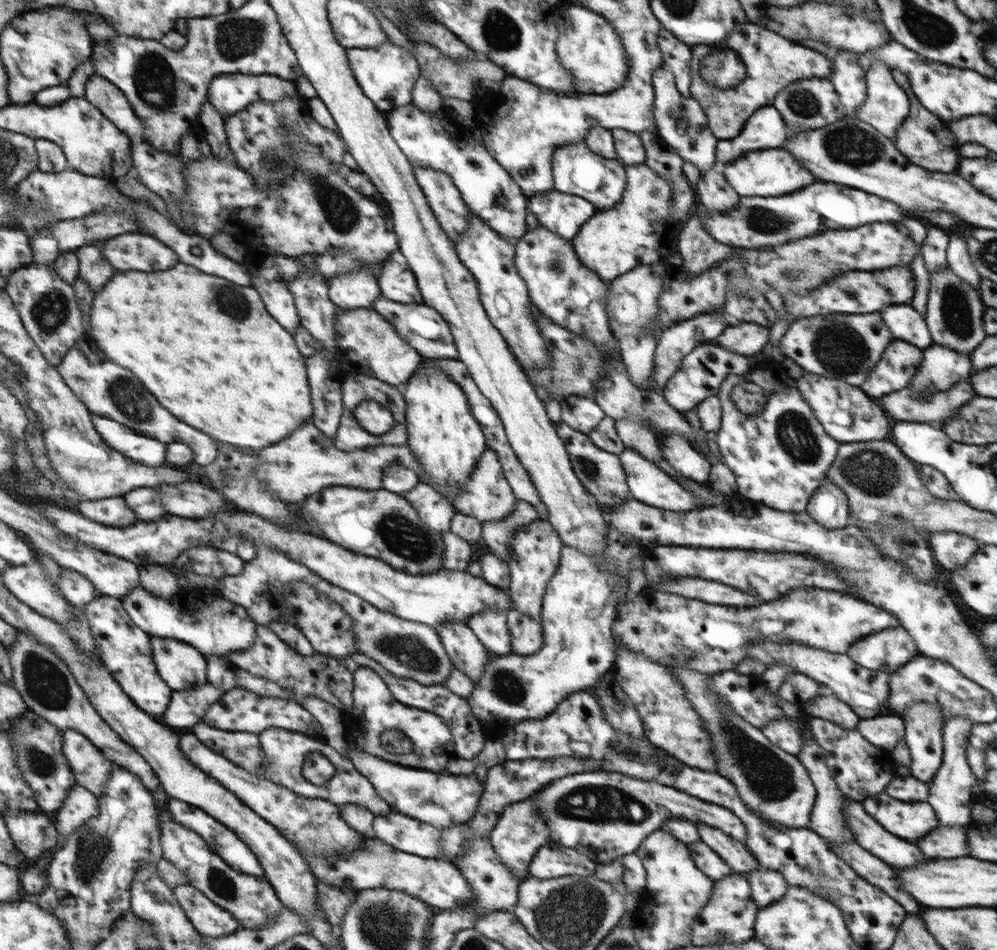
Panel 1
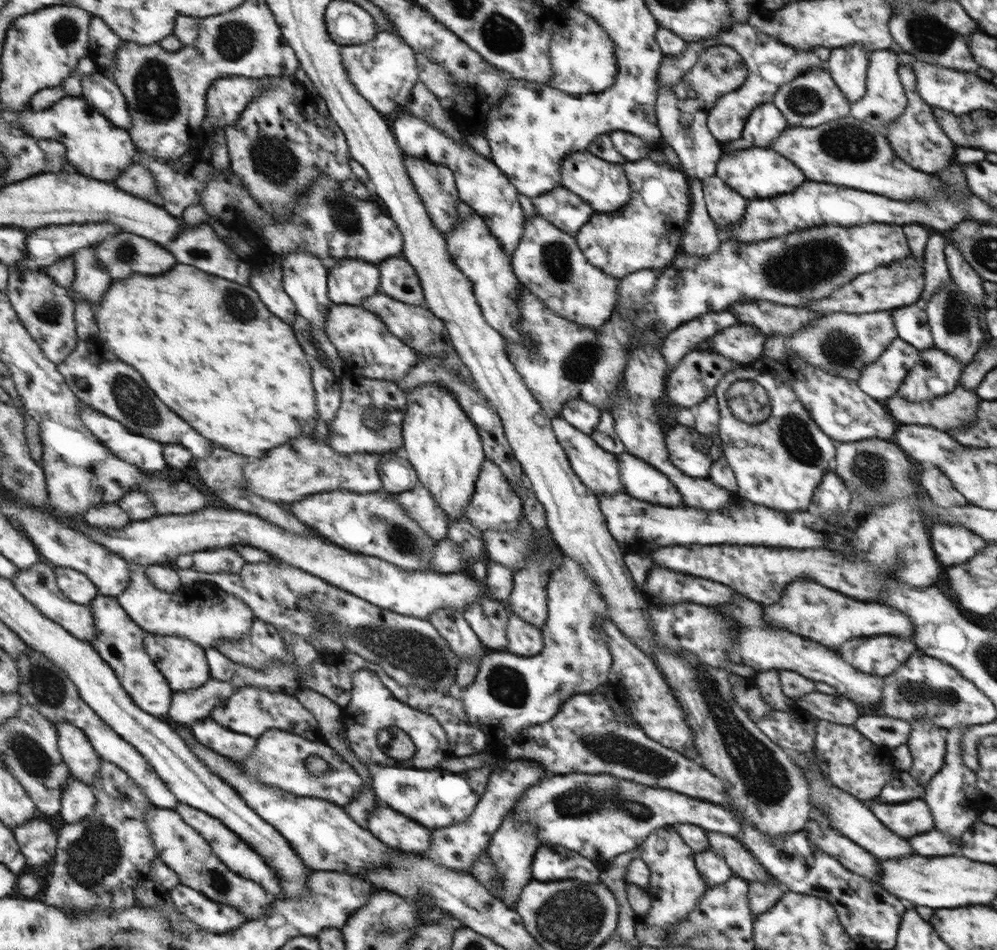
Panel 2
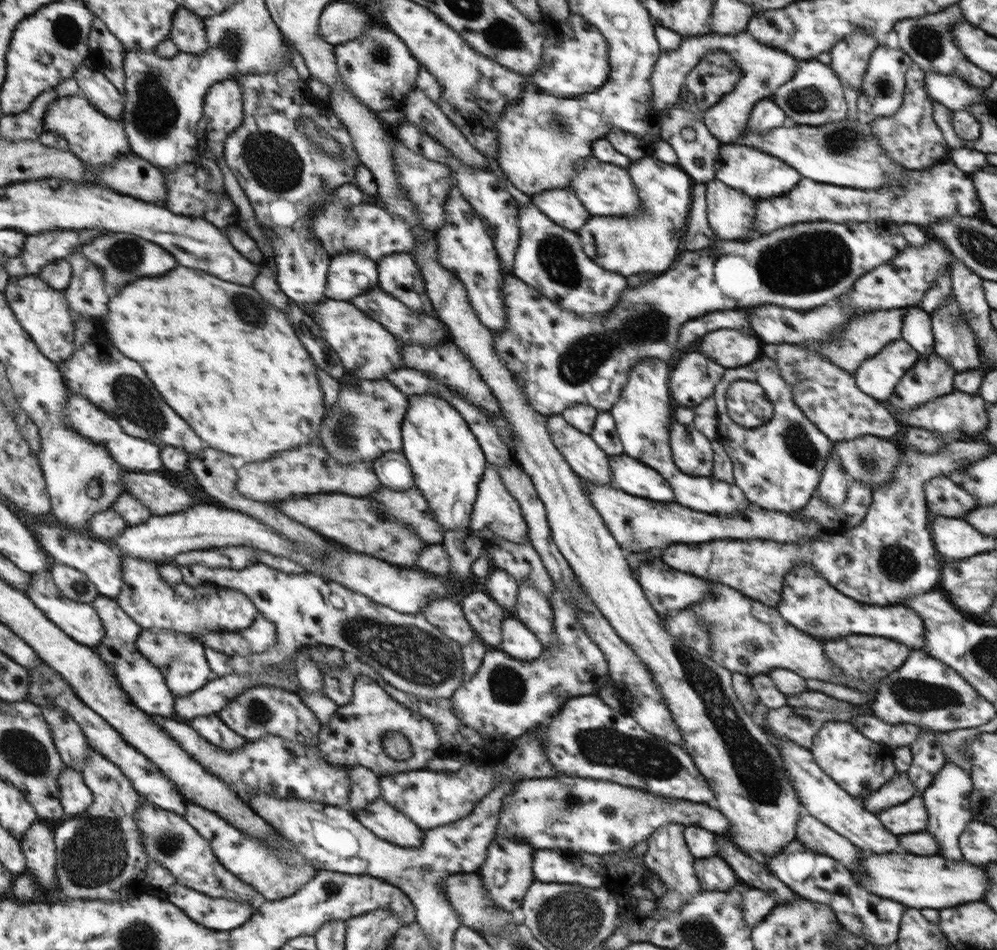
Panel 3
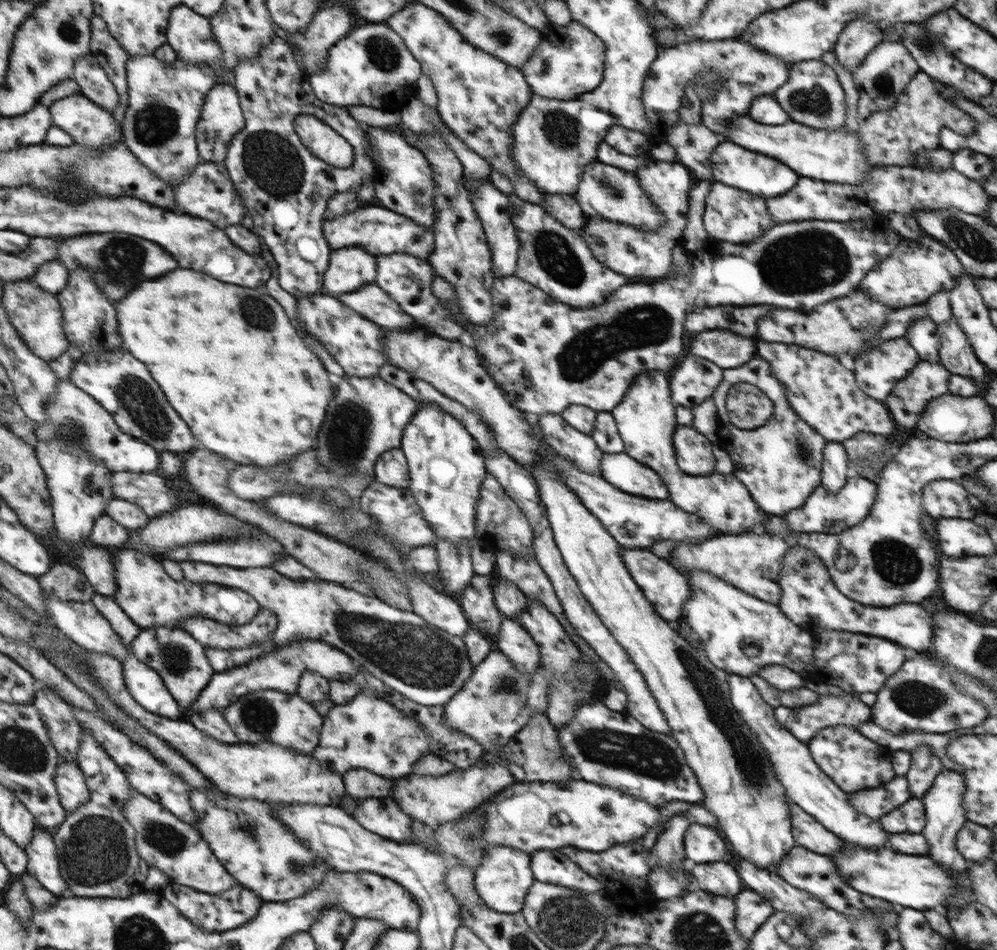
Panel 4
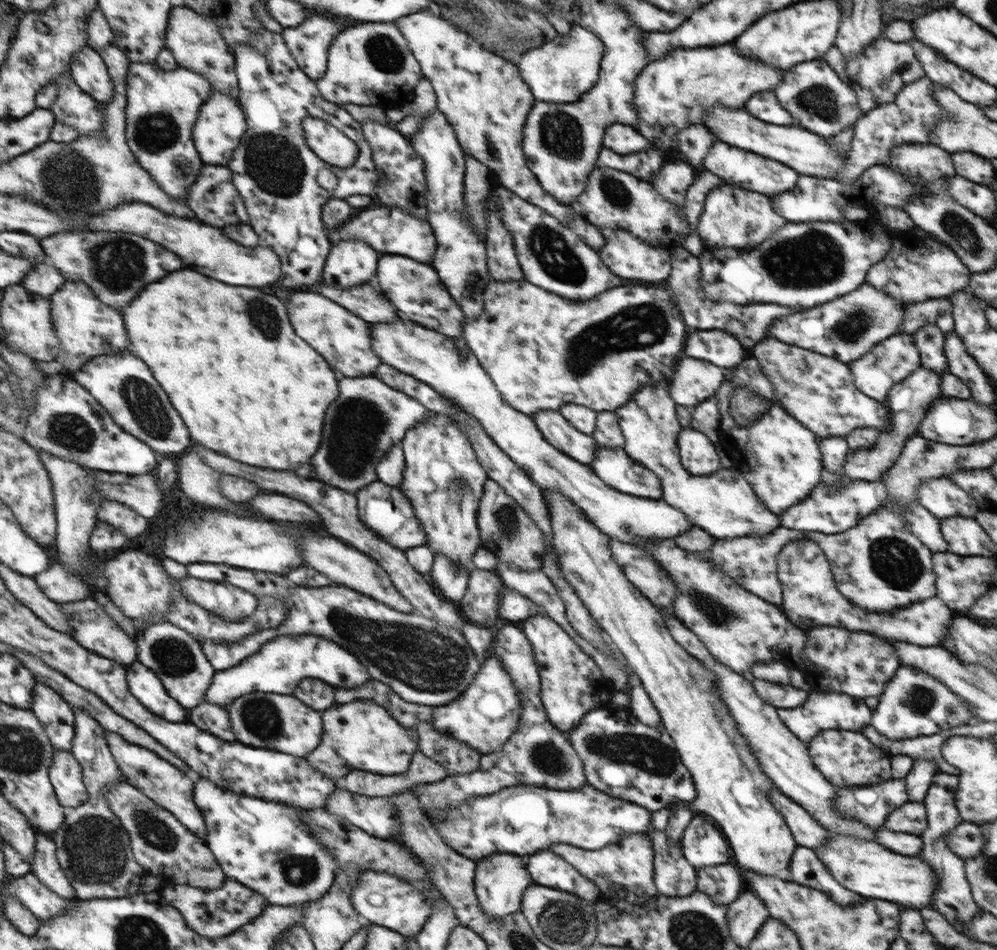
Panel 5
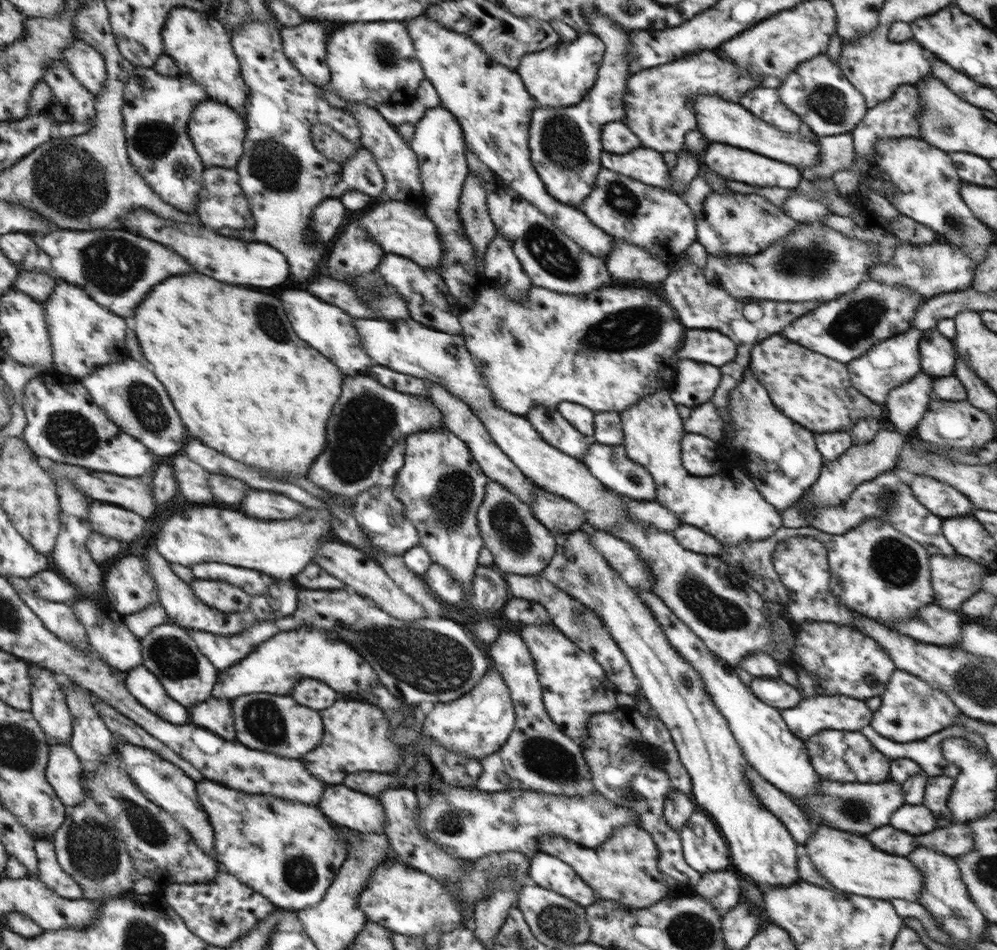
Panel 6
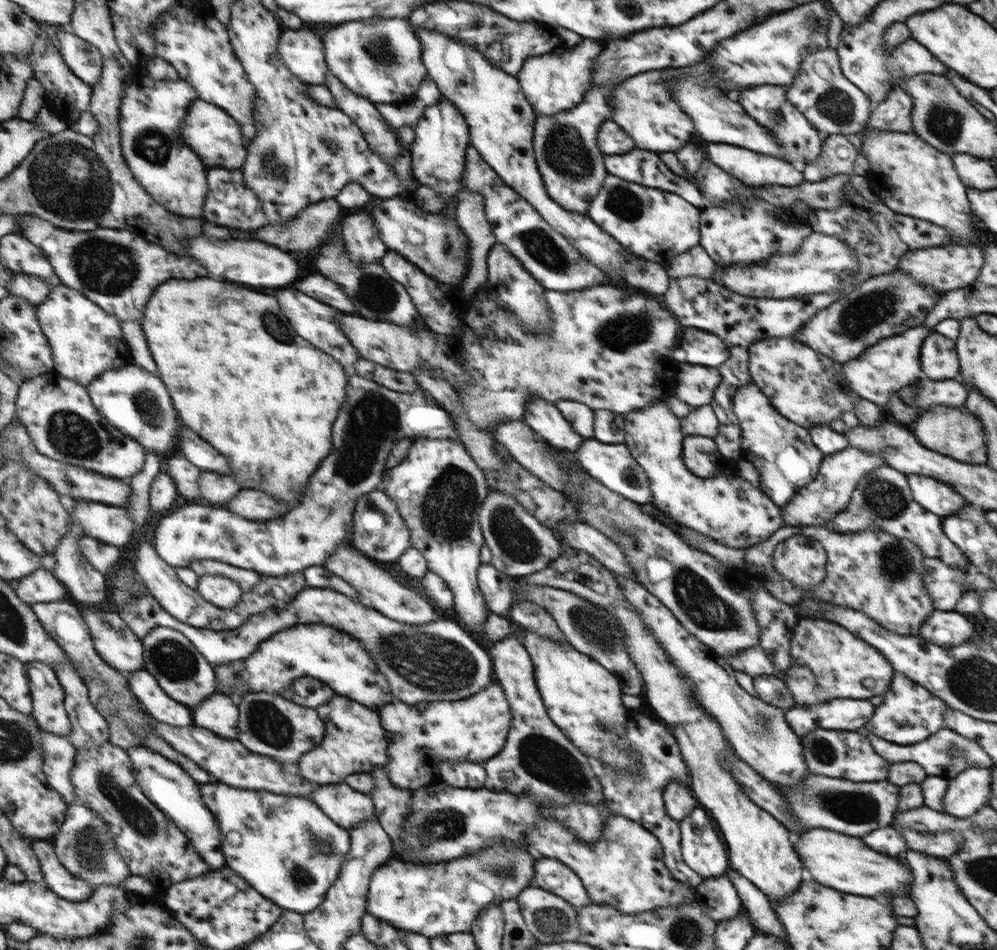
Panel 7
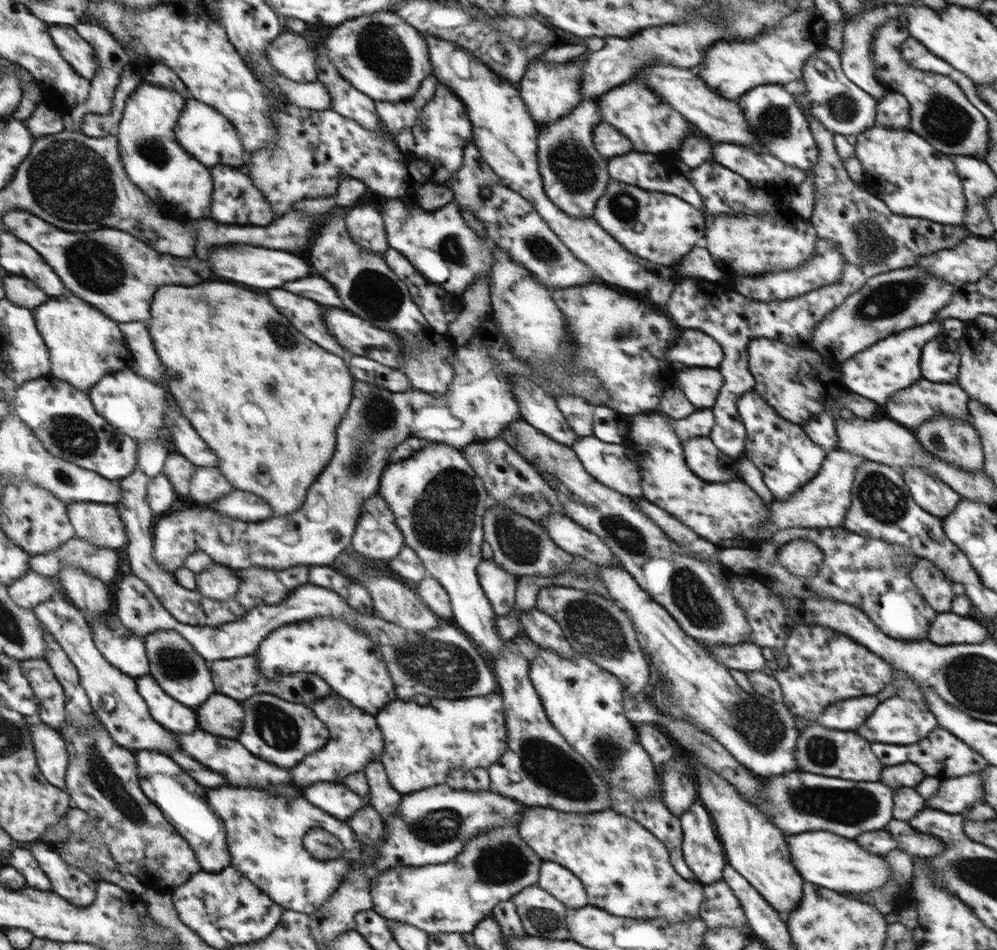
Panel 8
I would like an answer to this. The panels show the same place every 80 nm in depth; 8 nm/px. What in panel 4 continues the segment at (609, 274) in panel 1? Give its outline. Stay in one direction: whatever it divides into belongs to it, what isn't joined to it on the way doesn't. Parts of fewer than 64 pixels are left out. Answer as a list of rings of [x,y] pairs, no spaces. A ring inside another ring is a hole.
[[[652,158],[633,174],[649,198],[658,206],[666,222],[659,225],[658,230],[639,230],[638,227],[627,226],[621,222],[589,219],[583,225],[581,235],[594,257],[609,270],[616,271],[628,279],[633,276],[661,279],[668,276],[667,272],[671,266],[672,250],[669,246],[679,244],[677,240],[686,226],[687,201],[695,180],[690,170],[682,163],[655,161]]]

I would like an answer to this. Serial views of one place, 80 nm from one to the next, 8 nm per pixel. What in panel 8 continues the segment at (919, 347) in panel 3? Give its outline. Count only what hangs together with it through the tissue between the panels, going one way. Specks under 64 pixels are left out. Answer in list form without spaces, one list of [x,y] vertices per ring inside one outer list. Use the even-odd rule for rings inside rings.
[[[945,335],[932,338],[921,347],[919,368],[922,379],[935,383],[955,383],[958,378],[959,354]]]

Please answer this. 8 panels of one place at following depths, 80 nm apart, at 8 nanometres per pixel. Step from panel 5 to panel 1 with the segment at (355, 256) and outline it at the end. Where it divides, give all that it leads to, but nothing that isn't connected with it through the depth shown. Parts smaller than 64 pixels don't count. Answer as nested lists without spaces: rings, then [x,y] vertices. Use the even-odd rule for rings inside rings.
[[[367,267],[339,273],[329,280],[330,297],[345,310],[370,308],[381,293],[378,279]]]

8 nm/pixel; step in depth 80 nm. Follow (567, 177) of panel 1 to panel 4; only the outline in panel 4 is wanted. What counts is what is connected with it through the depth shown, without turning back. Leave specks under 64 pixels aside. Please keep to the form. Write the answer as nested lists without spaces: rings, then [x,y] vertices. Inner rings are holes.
[[[598,160],[586,165],[578,183],[578,191],[573,195],[587,220],[608,220],[621,222],[639,230],[658,230],[666,222],[658,206],[642,189],[641,183],[630,171],[600,163]]]

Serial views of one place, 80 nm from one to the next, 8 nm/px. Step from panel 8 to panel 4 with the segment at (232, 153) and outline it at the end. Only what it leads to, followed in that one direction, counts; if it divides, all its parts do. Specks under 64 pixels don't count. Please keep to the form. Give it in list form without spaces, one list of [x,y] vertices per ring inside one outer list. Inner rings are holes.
[[[218,83],[207,95],[206,104],[202,110],[202,120],[196,128],[201,158],[207,162],[224,164],[230,143],[245,128],[246,115],[242,109],[237,87],[231,83]]]

